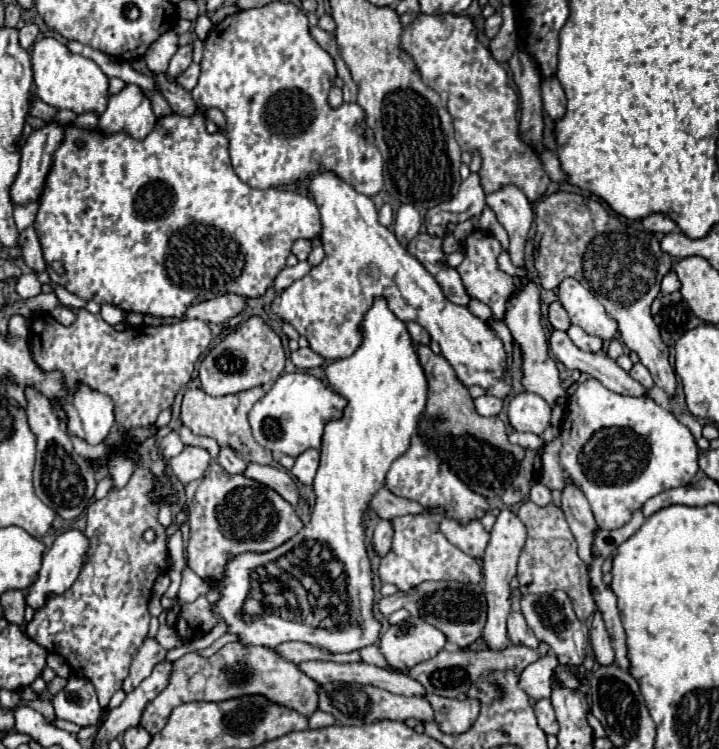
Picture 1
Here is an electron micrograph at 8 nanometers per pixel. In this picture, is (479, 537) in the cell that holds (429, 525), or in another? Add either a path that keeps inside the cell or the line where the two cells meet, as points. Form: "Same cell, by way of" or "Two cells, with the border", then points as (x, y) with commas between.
Two cells, with the border (441, 516), (439, 526), (447, 540), (457, 546), (457, 548), (460, 548), (465, 554), (481, 560)

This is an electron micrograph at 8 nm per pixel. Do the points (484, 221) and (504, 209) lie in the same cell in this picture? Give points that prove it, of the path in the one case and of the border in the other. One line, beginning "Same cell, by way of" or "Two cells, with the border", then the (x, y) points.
Two cells, with the border (487, 207), (491, 208), (491, 210), (495, 213), (495, 216), (497, 217), (499, 224), (503, 226), (504, 231), (507, 231), (508, 251)

